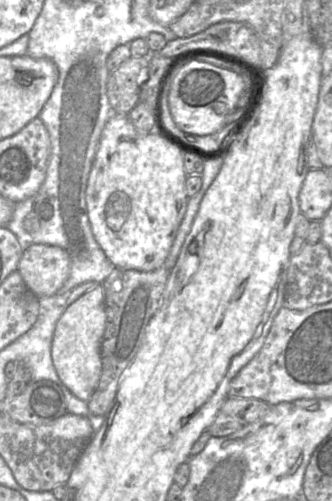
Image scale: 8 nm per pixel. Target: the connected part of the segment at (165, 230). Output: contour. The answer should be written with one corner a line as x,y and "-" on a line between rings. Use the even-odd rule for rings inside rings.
113,113
100,136
94,162
89,174
86,189
86,205
93,236
114,267
125,270
150,272
162,267
170,253
177,231
187,209
189,198
186,195
185,183
187,175
184,169
184,155
175,145
162,138
157,132
142,134
131,123
127,114

